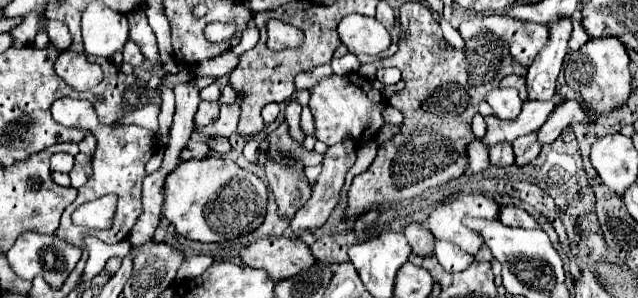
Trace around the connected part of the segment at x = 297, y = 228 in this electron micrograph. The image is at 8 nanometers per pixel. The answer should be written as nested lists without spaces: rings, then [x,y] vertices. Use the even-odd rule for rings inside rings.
[[[344,139],[344,143],[338,143],[338,145],[332,145],[332,147],[326,149],[324,161],[322,161],[322,173],[312,187],[312,195],[310,195],[308,203],[304,203],[304,207],[294,215],[294,219],[290,223],[294,237],[302,235],[308,229],[318,229],[320,225],[326,223],[328,215],[332,213],[332,209],[340,201],[340,189],[344,185],[344,175],[354,165],[354,161],[356,161],[356,145],[352,143],[352,139]]]

